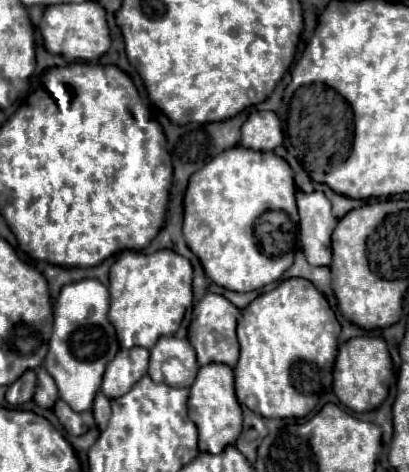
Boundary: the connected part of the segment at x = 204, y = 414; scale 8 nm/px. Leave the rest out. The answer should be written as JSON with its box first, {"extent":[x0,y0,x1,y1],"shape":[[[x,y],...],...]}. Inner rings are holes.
{"extent":[189,363,243,453],"shape":[[[219,363],[199,367],[197,379],[189,395],[189,417],[199,431],[199,451],[221,453],[227,445],[233,445],[243,429],[243,411],[235,397],[233,369]]]}

